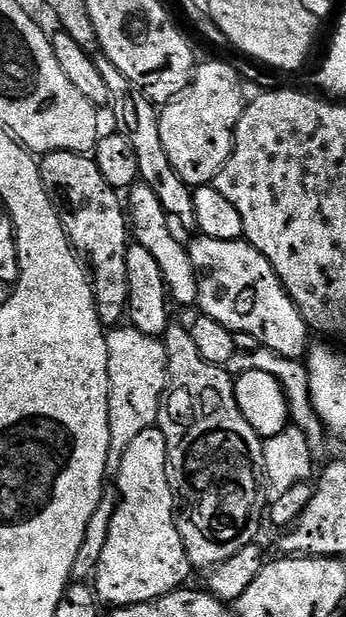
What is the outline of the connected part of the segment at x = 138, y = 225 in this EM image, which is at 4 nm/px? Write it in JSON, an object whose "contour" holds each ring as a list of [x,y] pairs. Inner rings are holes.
{"contour":[[[137,182],[128,191],[130,203],[128,202],[128,217],[132,235],[135,242],[146,248],[150,255],[154,256],[158,265],[162,269],[163,279],[169,289],[169,298],[176,304],[196,305],[197,299],[197,275],[194,271],[194,265],[190,261],[187,246],[181,241],[178,242],[173,231],[170,229],[170,218],[168,213],[162,207],[158,197],[146,187],[144,182]]]}

